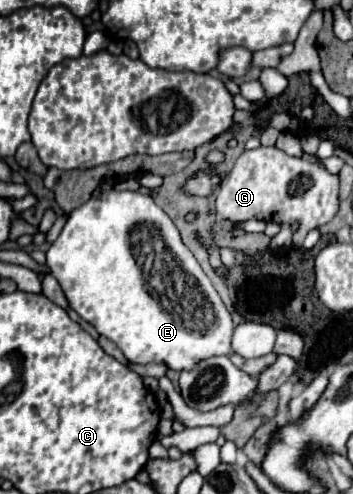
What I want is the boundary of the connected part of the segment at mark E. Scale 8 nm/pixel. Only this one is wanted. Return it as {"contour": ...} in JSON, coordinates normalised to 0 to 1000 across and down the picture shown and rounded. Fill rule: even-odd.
{"contour":[[[286,372],[292,393],[246,405],[195,433],[167,482],[133,506],[133,538],[167,567],[195,619],[263,664],[320,688],[365,733],[467,737],[479,749],[547,749],[569,729],[654,721],[660,644],[615,587],[513,490],[484,441],[416,393],[314,385]]]}

